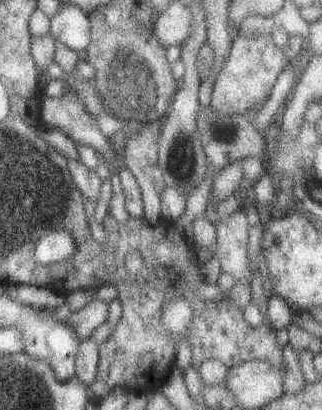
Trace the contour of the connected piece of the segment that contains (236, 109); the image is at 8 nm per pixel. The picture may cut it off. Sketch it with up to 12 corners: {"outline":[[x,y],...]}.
{"outline":[[270,34],[230,41],[210,108],[246,115],[290,64]]}

